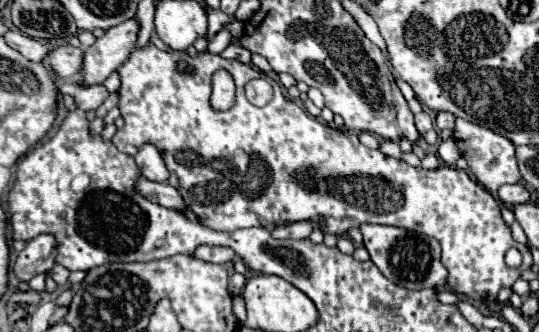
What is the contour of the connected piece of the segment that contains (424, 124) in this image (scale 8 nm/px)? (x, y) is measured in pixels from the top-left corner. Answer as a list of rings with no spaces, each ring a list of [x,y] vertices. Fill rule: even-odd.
[[[419,112],[419,114],[415,114],[415,126],[417,126],[419,134],[423,136],[427,130],[433,128],[433,120],[431,120],[431,116],[427,112]]]

